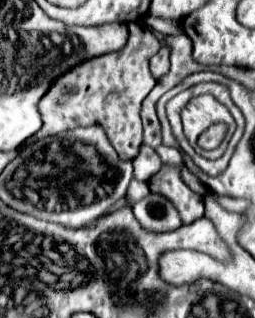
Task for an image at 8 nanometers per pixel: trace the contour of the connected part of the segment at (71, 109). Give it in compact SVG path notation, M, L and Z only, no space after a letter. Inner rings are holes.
M129 23L127 27L129 39L119 53L87 59L73 71L67 71L53 81L53 87L49 87L47 95L41 97L41 103L37 105L43 119L43 127L37 133L39 137L99 123L109 129L109 141L123 161L137 157L143 141L139 117L141 103L157 83L149 71L149 59L161 49L161 41L153 35L153 31L145 29L143 23Z

